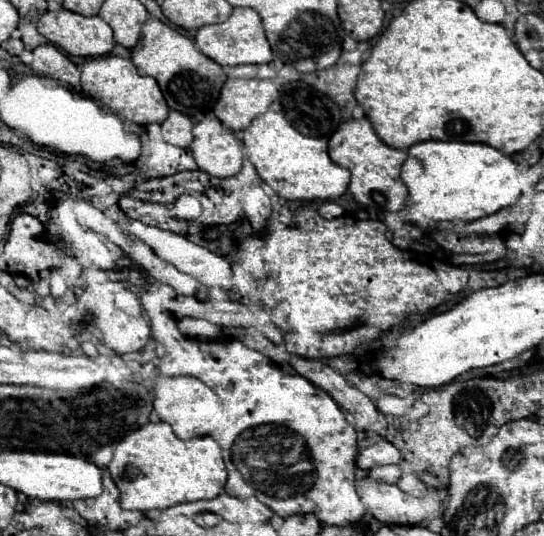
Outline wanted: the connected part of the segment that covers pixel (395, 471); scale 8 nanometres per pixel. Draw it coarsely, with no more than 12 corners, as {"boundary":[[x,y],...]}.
{"boundary":[[397,465],[375,467],[365,481],[395,483],[401,469]]}

